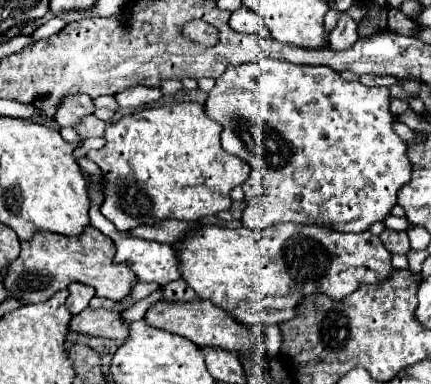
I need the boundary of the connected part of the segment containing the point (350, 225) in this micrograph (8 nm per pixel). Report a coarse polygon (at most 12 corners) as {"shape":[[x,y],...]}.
{"shape":[[229,66],[251,230],[365,232],[411,180],[389,88]]}

